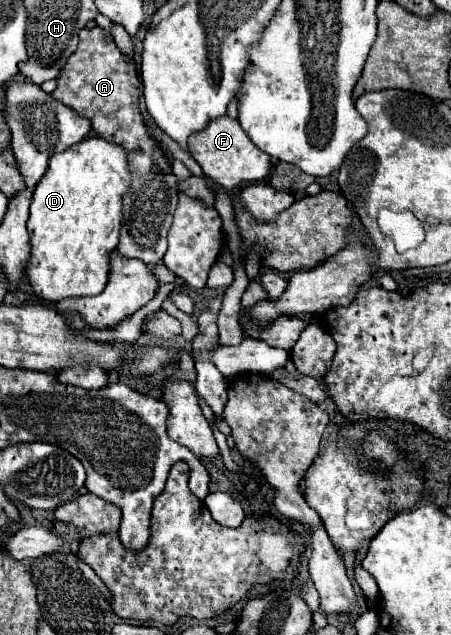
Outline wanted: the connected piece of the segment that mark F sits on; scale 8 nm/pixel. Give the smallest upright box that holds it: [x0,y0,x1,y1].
[189,115,271,191]

